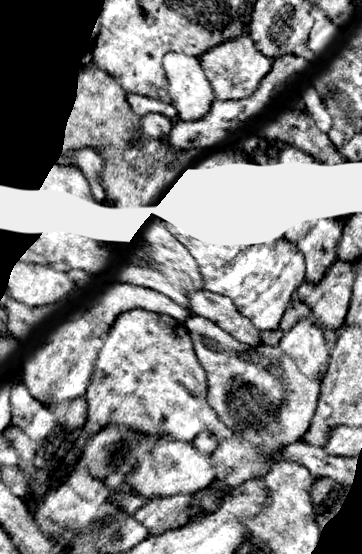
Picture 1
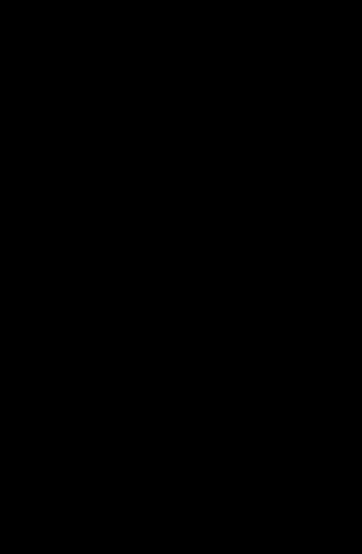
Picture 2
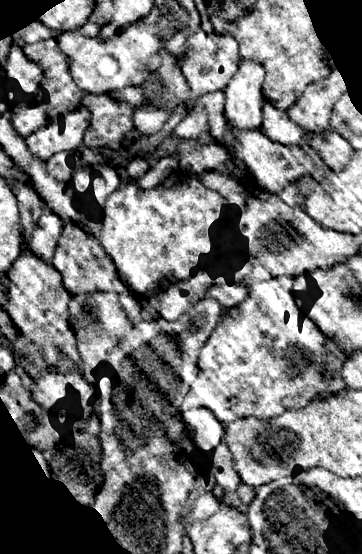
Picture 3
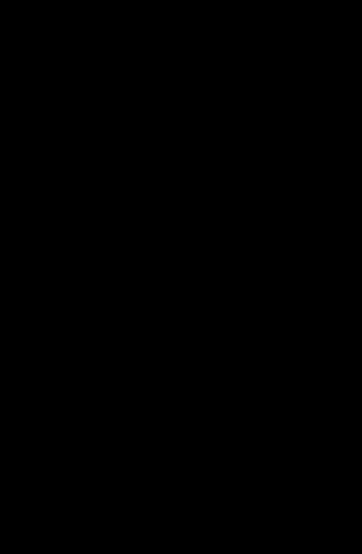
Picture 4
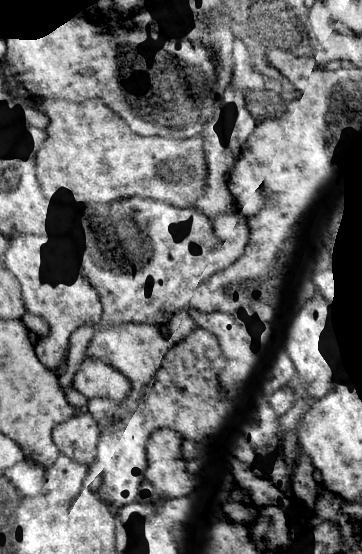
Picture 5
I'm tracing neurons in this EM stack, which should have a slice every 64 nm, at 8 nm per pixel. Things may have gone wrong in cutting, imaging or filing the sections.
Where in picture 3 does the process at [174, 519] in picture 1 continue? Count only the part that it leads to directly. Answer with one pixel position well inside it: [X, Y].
[244, 493]

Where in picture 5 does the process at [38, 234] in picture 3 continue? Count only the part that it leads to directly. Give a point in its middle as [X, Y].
[283, 400]

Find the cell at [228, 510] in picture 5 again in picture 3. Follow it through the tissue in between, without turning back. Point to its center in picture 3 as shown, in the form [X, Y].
[29, 118]

